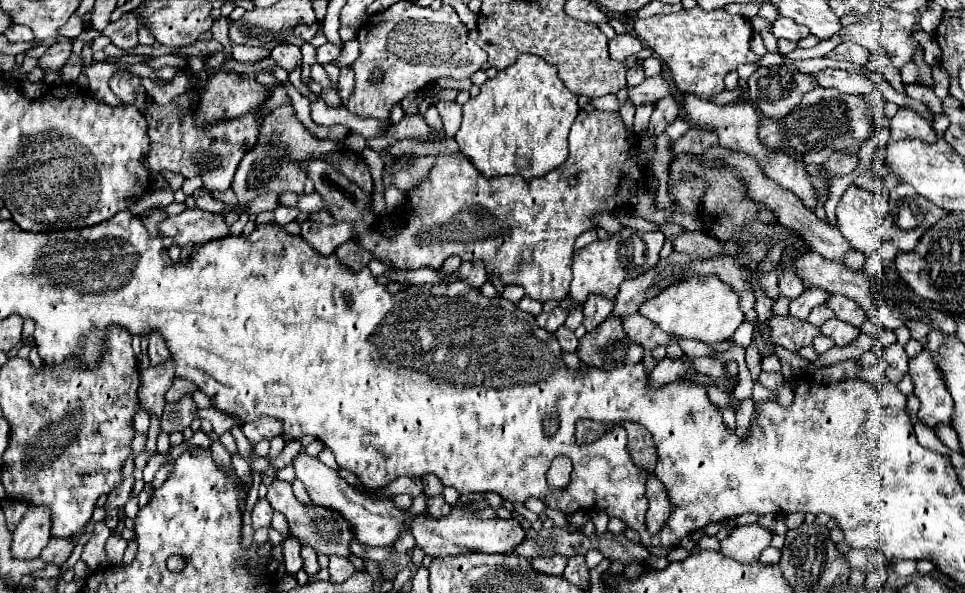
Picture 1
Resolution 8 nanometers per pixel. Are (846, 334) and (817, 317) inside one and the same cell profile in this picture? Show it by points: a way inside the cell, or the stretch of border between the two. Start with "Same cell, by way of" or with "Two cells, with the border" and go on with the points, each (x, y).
Two cells, with the border (819, 327), (822, 327), (822, 324), (824, 324), (824, 322), (827, 322), (828, 320), (831, 320), (833, 317), (835, 317)

